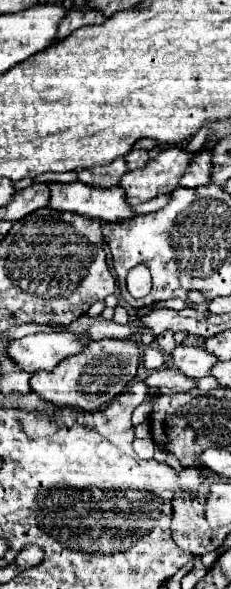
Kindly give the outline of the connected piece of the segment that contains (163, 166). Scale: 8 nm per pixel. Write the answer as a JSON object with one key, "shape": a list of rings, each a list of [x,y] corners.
{"shape":[[[210,140],[196,152],[188,152],[186,146],[168,146],[160,150],[160,154],[148,162],[142,170],[132,170],[124,174],[120,186],[128,194],[128,202],[136,206],[138,202],[146,202],[160,194],[170,194],[180,186],[180,178],[188,170],[190,162],[210,150]]]}

